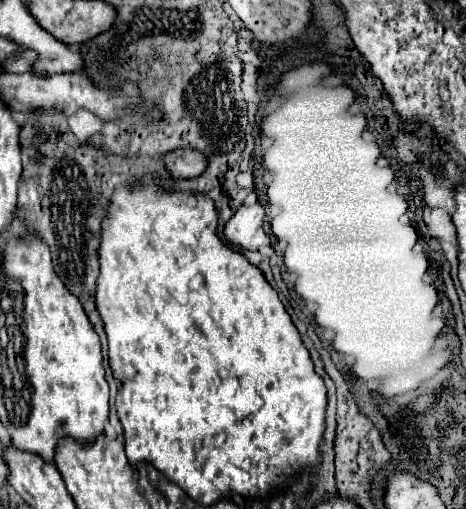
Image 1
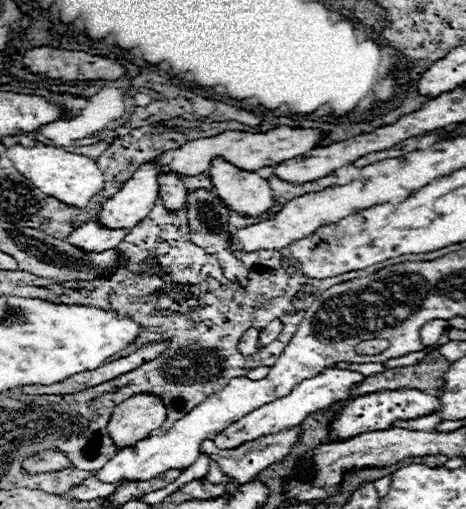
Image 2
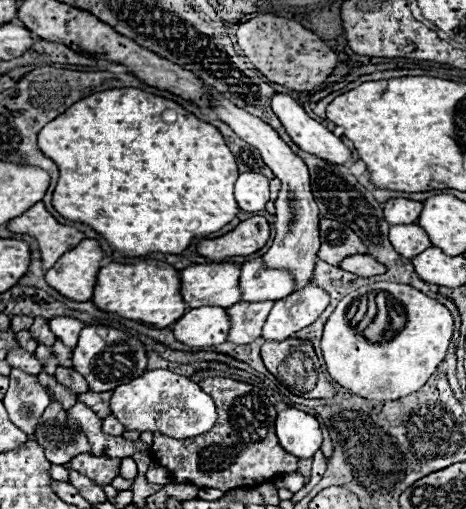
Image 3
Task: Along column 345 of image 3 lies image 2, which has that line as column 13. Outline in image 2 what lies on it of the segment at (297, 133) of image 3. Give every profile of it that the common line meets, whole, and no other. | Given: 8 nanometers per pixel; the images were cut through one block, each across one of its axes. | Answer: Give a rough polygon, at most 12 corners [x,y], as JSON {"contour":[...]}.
{"contour":[[42,142],[6,156],[22,176],[76,208],[104,186],[92,158]]}

